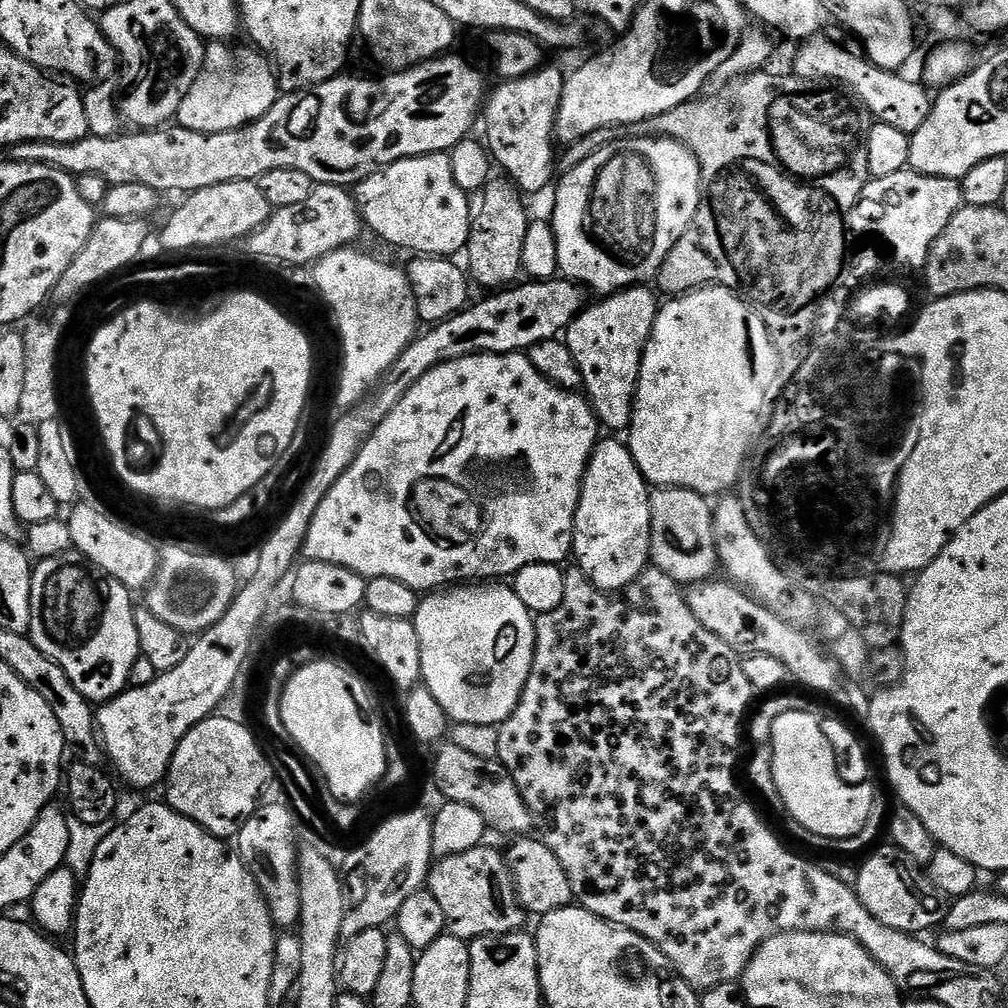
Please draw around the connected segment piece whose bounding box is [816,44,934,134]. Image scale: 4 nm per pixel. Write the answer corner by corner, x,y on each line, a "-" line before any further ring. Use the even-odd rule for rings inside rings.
838,44
832,48
832,52
828,52
828,56
824,56
824,60
820,60
820,64
816,64
816,68
820,68
820,72
828,72
828,76
844,76
840,84
852,87
857,98
868,107
870,115
876,116
872,118
879,123
894,126
894,130
909,134
916,132
930,114
934,103
929,89
923,83
903,80
895,71
878,68
867,59
857,56
851,56

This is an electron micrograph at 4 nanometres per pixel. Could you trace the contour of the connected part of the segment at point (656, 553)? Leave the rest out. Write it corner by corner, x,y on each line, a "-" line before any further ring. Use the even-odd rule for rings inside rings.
658,488
651,493
651,498
651,563
681,586
707,581
718,568
716,535
712,529
713,505
697,492
685,488

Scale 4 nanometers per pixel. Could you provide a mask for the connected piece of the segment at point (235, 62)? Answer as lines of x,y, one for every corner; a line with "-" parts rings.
212,42
207,45
204,68
180,103
176,115
179,127
213,136
253,124
276,104
278,85
271,63
255,47
232,46
228,42

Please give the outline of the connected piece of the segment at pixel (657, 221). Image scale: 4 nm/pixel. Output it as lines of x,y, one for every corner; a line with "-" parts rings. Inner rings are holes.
663,138
647,140
620,139
612,144
602,146
581,165
561,175
555,185
555,188
557,187
556,205
552,208
550,223
554,230
554,238
558,242
558,266
560,267
560,272
567,279
583,286
585,289
593,288
594,291
600,292
596,294
611,294
622,292
625,288
647,285
655,277
656,273
660,271
662,262
668,257
670,250
678,242
678,238
682,238
685,230
692,224
692,219
698,210
698,202
700,201
700,175
699,162
696,160
695,154
687,146
680,144
676,140

